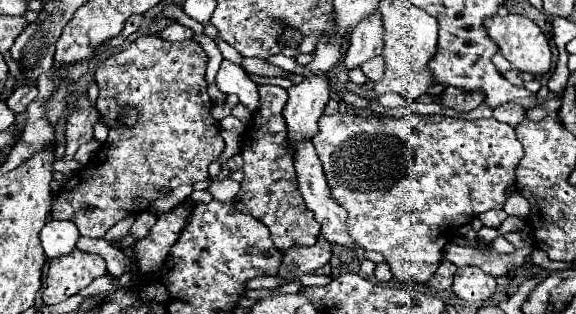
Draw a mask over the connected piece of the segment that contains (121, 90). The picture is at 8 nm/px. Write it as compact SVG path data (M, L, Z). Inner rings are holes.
M158 33L138 37L126 49L102 61L94 73L100 89L96 109L102 115L102 123L110 123L110 133L106 143L98 149L98 157L90 159L84 169L76 171L64 185L64 191L58 193L52 205L52 217L74 221L80 229L80 235L104 237L104 233L114 223L148 209L146 205L140 205L142 201L154 203L158 197L170 193L180 185L210 181L208 167L222 155L224 139L220 137L218 121L210 113L214 103L208 95L208 85L204 81L206 65L208 55L196 39L172 43L158 37ZM126 107L134 107L138 111L138 119L132 127L124 123ZM88 205L94 207L92 213L84 211L84 207Z

